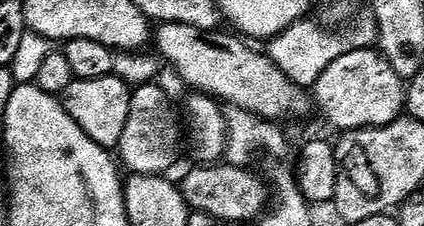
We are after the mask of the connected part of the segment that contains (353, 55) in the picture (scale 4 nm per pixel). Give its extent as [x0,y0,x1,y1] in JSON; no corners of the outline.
[312,48,407,133]

